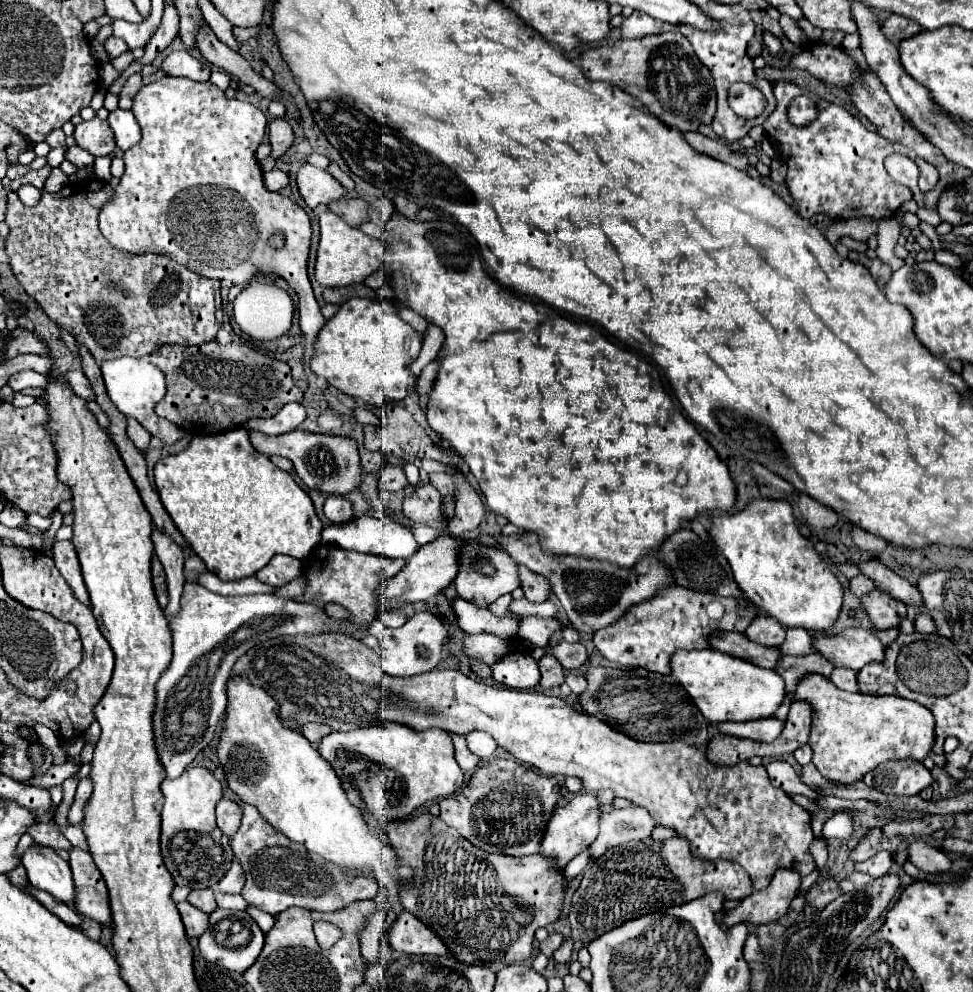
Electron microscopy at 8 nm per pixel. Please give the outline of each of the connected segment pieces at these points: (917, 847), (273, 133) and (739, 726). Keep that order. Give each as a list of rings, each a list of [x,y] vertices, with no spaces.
[[[923,840],[909,844],[909,860],[927,874],[943,874],[951,870],[951,858],[945,856],[937,846],[931,846]]]
[[[273,118],[269,122],[269,142],[273,146],[273,152],[271,152],[273,158],[283,156],[291,148],[293,130],[291,130],[291,124],[285,118]]]
[[[765,718],[763,722],[723,722],[719,724],[721,734],[735,738],[747,738],[755,742],[773,742],[783,730],[783,722],[777,718]]]

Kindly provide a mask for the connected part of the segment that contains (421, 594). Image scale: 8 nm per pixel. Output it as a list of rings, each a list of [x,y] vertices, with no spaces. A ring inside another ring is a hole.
[[[439,536],[437,540],[419,546],[419,550],[415,552],[415,556],[409,558],[409,564],[403,566],[403,570],[399,574],[395,574],[393,578],[387,578],[381,588],[379,588],[379,610],[377,616],[383,616],[395,608],[401,608],[405,604],[415,604],[415,602],[423,602],[429,600],[431,596],[443,592],[455,578],[457,574],[457,550],[461,550],[461,546],[465,544],[465,538],[455,538],[455,536]]]

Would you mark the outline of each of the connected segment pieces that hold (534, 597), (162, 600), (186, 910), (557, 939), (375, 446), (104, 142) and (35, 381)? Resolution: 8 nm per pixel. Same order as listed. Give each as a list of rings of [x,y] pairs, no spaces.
[[[519,566],[519,584],[525,592],[525,598],[535,604],[545,602],[551,594],[551,584],[543,576],[531,572],[527,566]]]
[[[153,556],[151,570],[153,570],[153,586],[155,586],[157,602],[159,602],[161,608],[165,608],[165,606],[169,604],[169,598],[167,598],[167,584],[165,584],[165,572],[163,572],[163,566],[161,566],[161,562],[159,562],[157,556]]]
[[[179,902],[177,904],[177,910],[183,918],[183,924],[185,924],[185,932],[187,936],[201,936],[207,926],[209,926],[209,916],[205,912],[199,912],[195,906],[191,906],[189,902]]]
[[[549,934],[549,936],[541,942],[541,952],[543,952],[547,958],[551,958],[553,952],[561,946],[561,942],[563,942],[563,936],[561,936],[561,934]]]
[[[365,426],[365,448],[375,452],[375,450],[379,450],[379,446],[381,446],[381,442],[379,442],[375,426]]]
[[[97,116],[89,122],[81,122],[75,128],[77,146],[91,152],[93,156],[109,156],[115,148],[115,136],[109,128],[107,120],[99,120]]]
[[[23,370],[23,372],[17,372],[9,378],[7,382],[15,392],[21,392],[25,388],[45,388],[47,384],[47,378],[39,372],[33,372],[33,370]]]

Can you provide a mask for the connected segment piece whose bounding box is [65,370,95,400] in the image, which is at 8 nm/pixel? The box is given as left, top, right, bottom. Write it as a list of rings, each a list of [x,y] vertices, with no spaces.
[[[71,370],[71,372],[67,372],[67,374],[65,374],[65,380],[71,384],[71,388],[75,390],[77,396],[81,396],[81,398],[85,398],[85,400],[91,400],[91,398],[95,400],[93,388],[91,388],[87,376],[85,376],[81,370]]]

